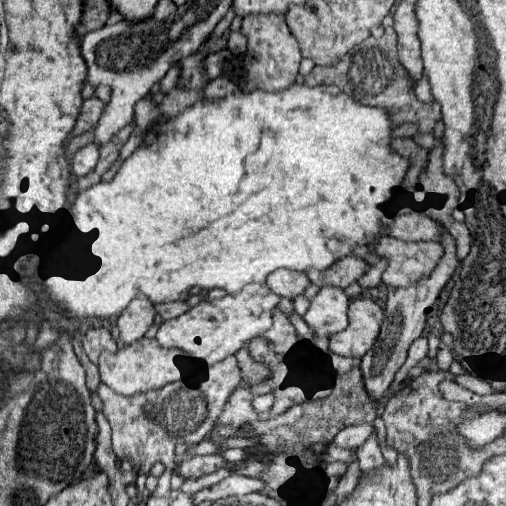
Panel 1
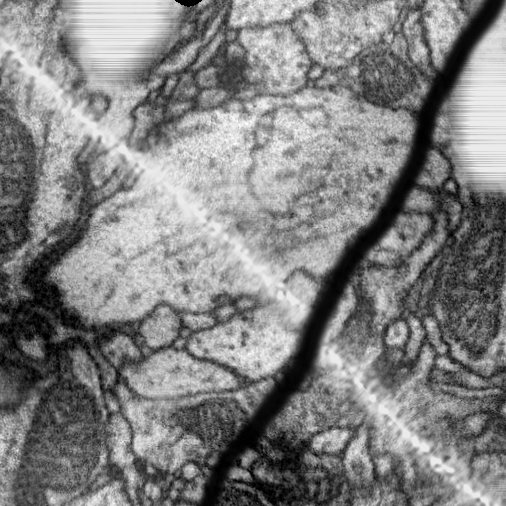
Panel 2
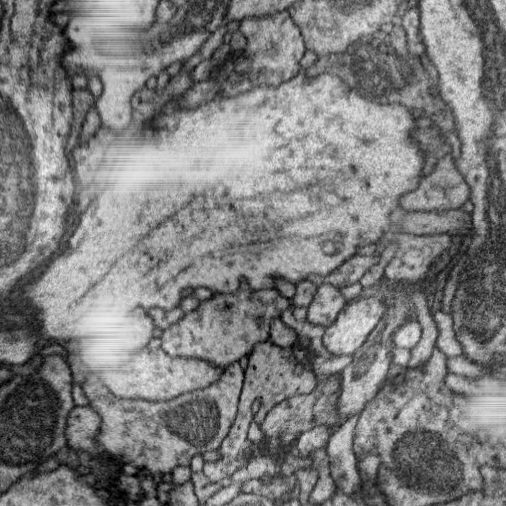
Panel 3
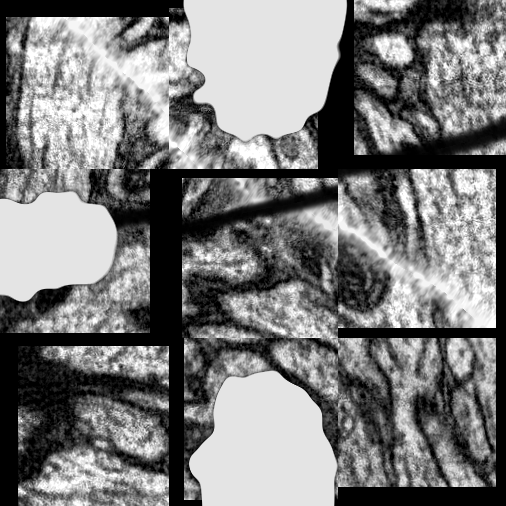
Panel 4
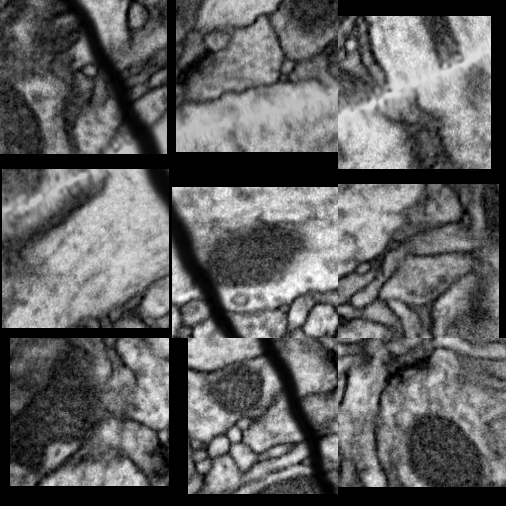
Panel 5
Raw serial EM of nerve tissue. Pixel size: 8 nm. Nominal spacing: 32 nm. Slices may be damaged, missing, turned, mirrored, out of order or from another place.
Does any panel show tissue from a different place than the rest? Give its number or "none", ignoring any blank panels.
4

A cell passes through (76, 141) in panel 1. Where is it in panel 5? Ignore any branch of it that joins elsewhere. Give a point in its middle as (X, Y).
(100, 91)

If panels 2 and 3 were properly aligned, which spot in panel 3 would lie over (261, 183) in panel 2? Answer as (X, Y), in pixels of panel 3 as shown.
(237, 184)

